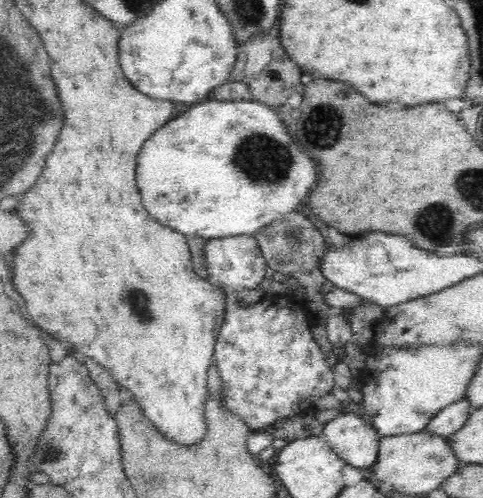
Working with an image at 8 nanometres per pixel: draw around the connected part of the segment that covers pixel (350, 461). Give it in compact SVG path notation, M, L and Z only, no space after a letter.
M344 413L325 426L323 437L346 465L370 471L378 464L381 438L363 416Z

